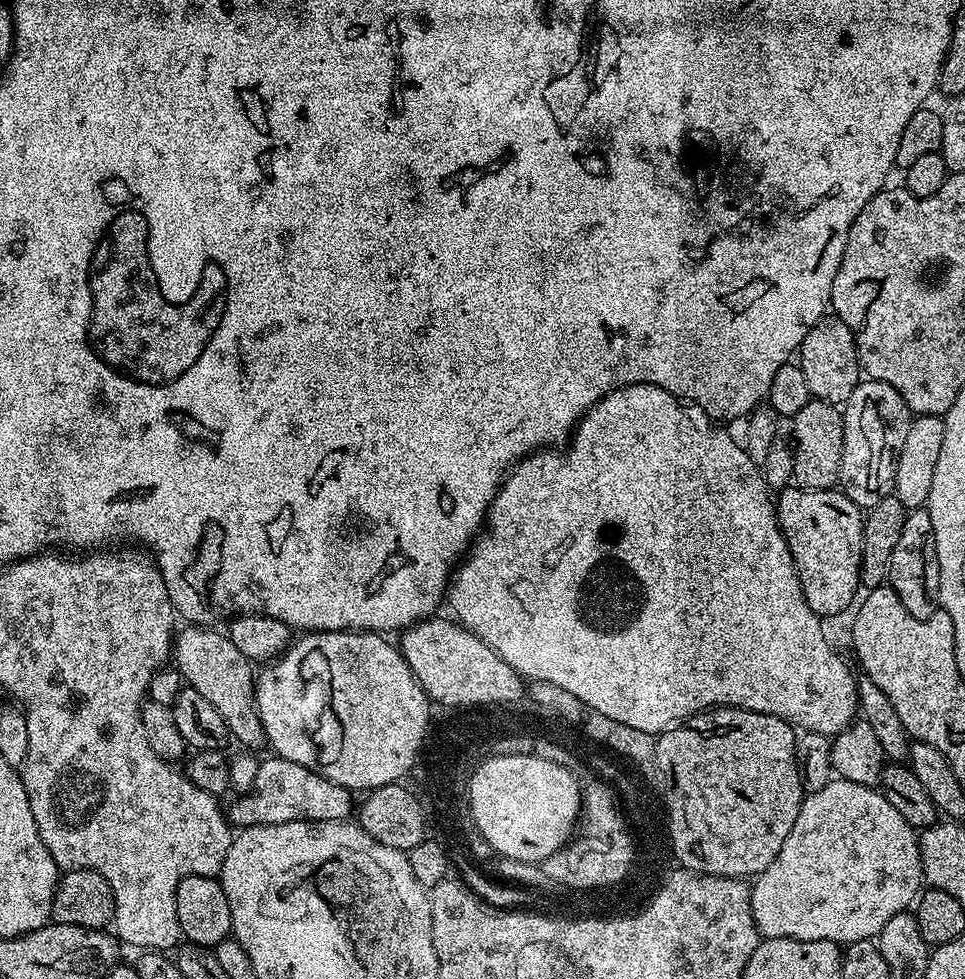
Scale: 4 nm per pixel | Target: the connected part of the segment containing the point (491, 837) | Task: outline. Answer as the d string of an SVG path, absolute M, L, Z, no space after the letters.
M489 755L485 759L473 770L472 777L466 780L466 808L472 811L471 823L497 857L513 862L521 860L524 866L550 859L558 846L573 839L572 831L578 828L582 816L581 781L561 765L534 755Z

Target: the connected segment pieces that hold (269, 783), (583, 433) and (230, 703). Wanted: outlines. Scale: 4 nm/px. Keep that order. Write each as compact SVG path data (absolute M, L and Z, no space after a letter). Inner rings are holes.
M278 755L263 759L259 765L253 788L239 795L227 809L229 823L238 828L254 825L278 825L295 820L348 820L354 812L353 789L330 782L298 762L283 760Z
M624 384L620 388L614 388L612 391L607 392L602 399L596 401L593 408L589 408L585 412L584 417L576 425L567 447L563 450L537 450L532 455L525 456L519 464L515 465L505 475L500 488L496 491L496 496L492 499L487 517L482 525L482 531L473 539L466 555L463 557L462 563L459 565L458 571L451 577L450 600L451 596L453 612L451 615L466 630L470 630L478 638L482 638L482 642L486 642L486 646L491 646L492 644L496 644L496 646L502 646L502 644L544 646L542 650L536 650L538 656L534 656L534 660L532 660L534 662L534 670L528 672L523 679L528 682L534 680L554 682L554 686L562 686L562 690L567 690L569 694L574 694L574 698L582 698L584 696L590 698L594 692L600 692L598 688L600 688L602 682L596 682L596 680L612 680L612 690L610 692L620 692L618 698L624 698L624 708L640 708L638 704L650 704L652 674L658 674L658 672L678 672L680 678L684 680L682 686L688 686L688 688L684 688L684 694L686 694L684 698L688 698L686 708L690 708L690 702L692 702L694 711L696 711L696 706L700 706L700 712L707 712L708 702L710 702L710 708L719 708L721 706L726 708L745 708L751 712L761 712L762 714L770 714L774 718L782 718L787 724L792 725L797 730L817 732L829 738L835 737L836 733L847 728L858 716L858 705L856 703L857 677L855 675L852 676L847 662L832 649L832 644L828 641L828 636L824 633L823 626L820 625L823 624L821 617L817 616L814 610L810 610L810 606L806 602L806 594L802 594L802 582L796 573L794 558L790 554L790 546L782 534L780 523L776 520L774 496L764 480L762 468L750 460L750 454L747 453L745 445L736 442L731 437L727 427L721 426L711 416L705 414L696 404L679 400L674 394L670 394L653 384ZM624 654L644 654L644 692L642 692L642 684L630 684L628 662L622 658Z
M208 626L181 627L174 636L174 666L180 671L183 683L198 690L198 694L203 694L214 710L222 714L222 722L226 722L228 735L233 741L238 740L242 743L239 745L248 750L263 749L266 741L256 705L253 661L248 660L223 631L212 631L216 630Z

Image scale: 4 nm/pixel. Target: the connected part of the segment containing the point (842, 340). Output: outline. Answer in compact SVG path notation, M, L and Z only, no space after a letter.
M834 314L825 315L824 319L808 331L806 338L800 343L798 363L802 374L806 374L806 386L810 386L812 397L825 400L828 404L843 406L862 379L854 334L850 326L846 326L846 322L842 322Z

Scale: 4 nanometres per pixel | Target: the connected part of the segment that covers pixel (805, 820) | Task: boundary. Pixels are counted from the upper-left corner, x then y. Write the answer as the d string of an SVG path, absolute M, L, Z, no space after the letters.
M834 778L826 786L822 786L822 790L805 795L798 810L798 818L794 818L794 827L790 830L790 834L786 834L786 842L782 842L782 850L778 850L774 862L770 862L770 866L766 866L766 870L755 877L754 883L751 885L752 917L757 930L764 938L829 940L835 944L847 946L854 942L879 937L882 926L886 926L886 922L890 922L890 918L894 918L894 914L907 912L913 907L914 901L922 891L923 884L924 871L922 870L920 838L917 829L912 828L910 822L906 822L906 818L902 818L902 814L898 814L898 810L894 810L894 806L890 806L890 802L886 802L884 793L875 787Z

